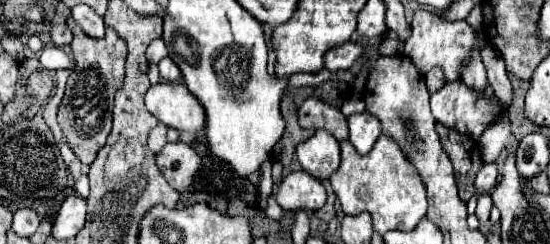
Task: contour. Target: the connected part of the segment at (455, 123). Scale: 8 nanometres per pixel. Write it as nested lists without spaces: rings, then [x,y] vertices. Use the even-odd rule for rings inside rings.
[[[462,80],[446,84],[438,92],[434,92],[430,96],[430,106],[436,122],[460,132],[476,128],[476,138],[480,138],[482,130],[492,120],[496,106],[502,108],[496,98],[480,98]]]

